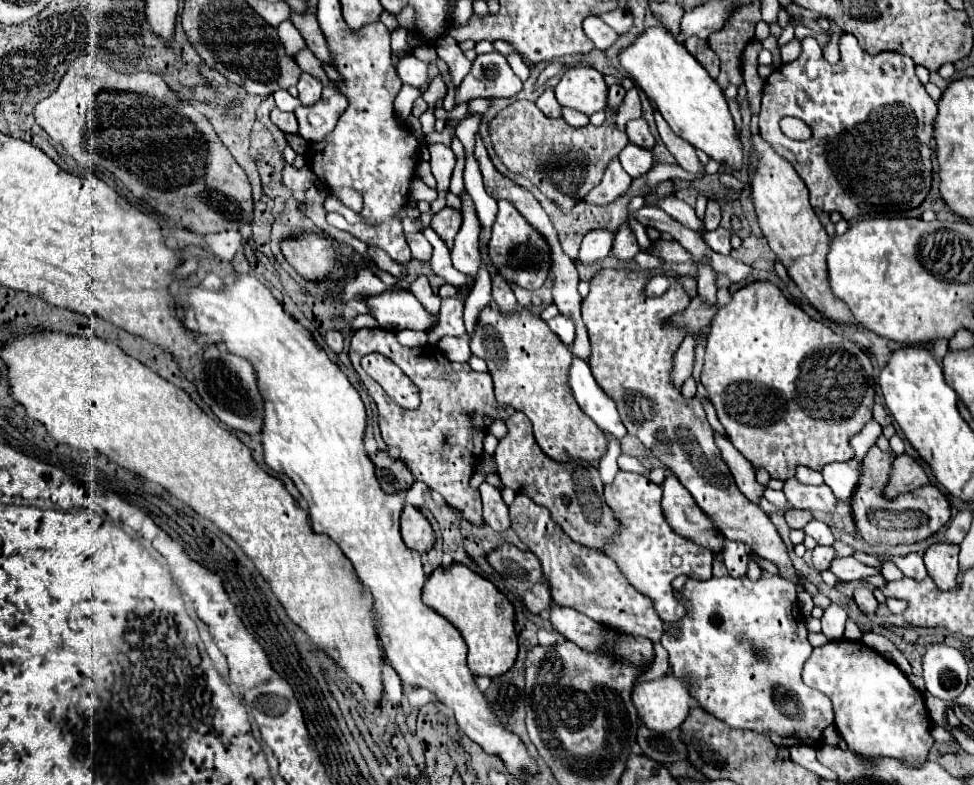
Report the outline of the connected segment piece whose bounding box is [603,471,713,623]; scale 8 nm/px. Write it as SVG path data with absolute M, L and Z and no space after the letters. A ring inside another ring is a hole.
M619 471L615 475L615 481L611 485L605 485L605 501L613 509L619 527L615 535L605 543L603 553L617 563L621 573L637 591L653 599L655 611L663 621L669 623L681 619L685 609L671 595L671 581L679 575L709 579L713 551L677 535L669 527L661 511L661 487L639 473Z

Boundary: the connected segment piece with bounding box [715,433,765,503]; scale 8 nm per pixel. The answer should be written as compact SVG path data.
M715 433L715 443L717 443L717 447L721 451L721 457L723 457L725 465L729 467L729 471L731 471L731 475L733 475L739 491L749 501L755 503L763 495L765 489L755 481L755 469L753 469L753 465L733 447L733 443L727 437Z

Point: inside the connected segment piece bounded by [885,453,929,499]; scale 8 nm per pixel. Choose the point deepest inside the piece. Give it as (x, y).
(908, 474)

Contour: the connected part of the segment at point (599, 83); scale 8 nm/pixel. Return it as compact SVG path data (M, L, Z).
M573 67L561 77L555 95L561 105L593 115L595 111L605 109L607 85L595 67Z

